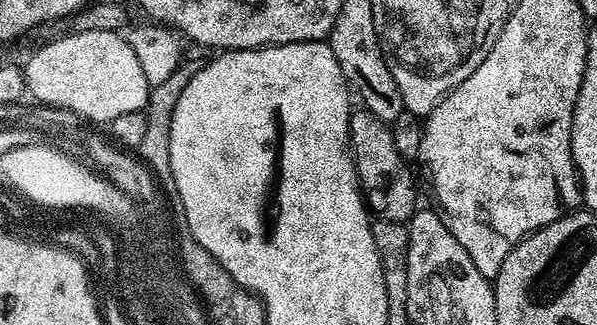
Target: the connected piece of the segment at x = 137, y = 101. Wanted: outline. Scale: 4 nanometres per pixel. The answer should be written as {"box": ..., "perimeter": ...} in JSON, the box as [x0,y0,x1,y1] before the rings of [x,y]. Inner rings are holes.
{"box":[25,30,149,122],"perimeter":[[[89,30],[87,33],[71,32],[44,48],[39,48],[31,56],[31,61],[25,64],[28,93],[40,105],[51,105],[54,108],[64,108],[82,116],[87,122],[104,120],[110,122],[118,115],[130,111],[144,111],[147,107],[149,85],[137,54],[127,44],[126,39],[118,31]]]}

